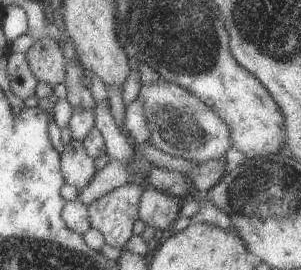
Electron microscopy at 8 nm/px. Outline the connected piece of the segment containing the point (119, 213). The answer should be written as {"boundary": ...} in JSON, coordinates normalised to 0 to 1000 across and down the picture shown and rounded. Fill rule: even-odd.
{"boundary":[[[419,681],[372,704],[292,759],[302,841],[326,848],[346,870],[352,904],[402,926],[415,919],[425,885],[445,870],[439,841],[462,811],[462,752],[478,704],[482,685]]]}

